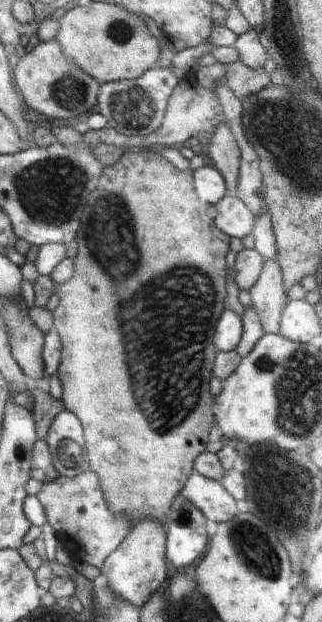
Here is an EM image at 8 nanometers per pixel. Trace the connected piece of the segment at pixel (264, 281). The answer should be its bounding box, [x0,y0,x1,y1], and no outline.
[250,259,286,333]

